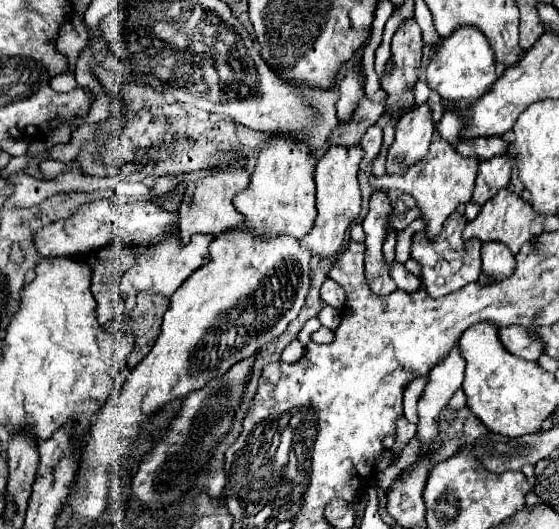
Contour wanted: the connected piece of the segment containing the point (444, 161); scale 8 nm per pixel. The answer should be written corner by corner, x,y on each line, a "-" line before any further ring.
436,139
432,141
426,157
414,165
414,169
408,169
406,175
370,175
368,183
374,189
402,189
404,193
412,195
416,199
416,205
422,211
422,219
428,223
426,233
430,237
436,237
442,231
442,223
448,219
452,211
456,211
458,205
468,203
472,199
474,181
478,173
478,159
476,157
462,157
448,141

